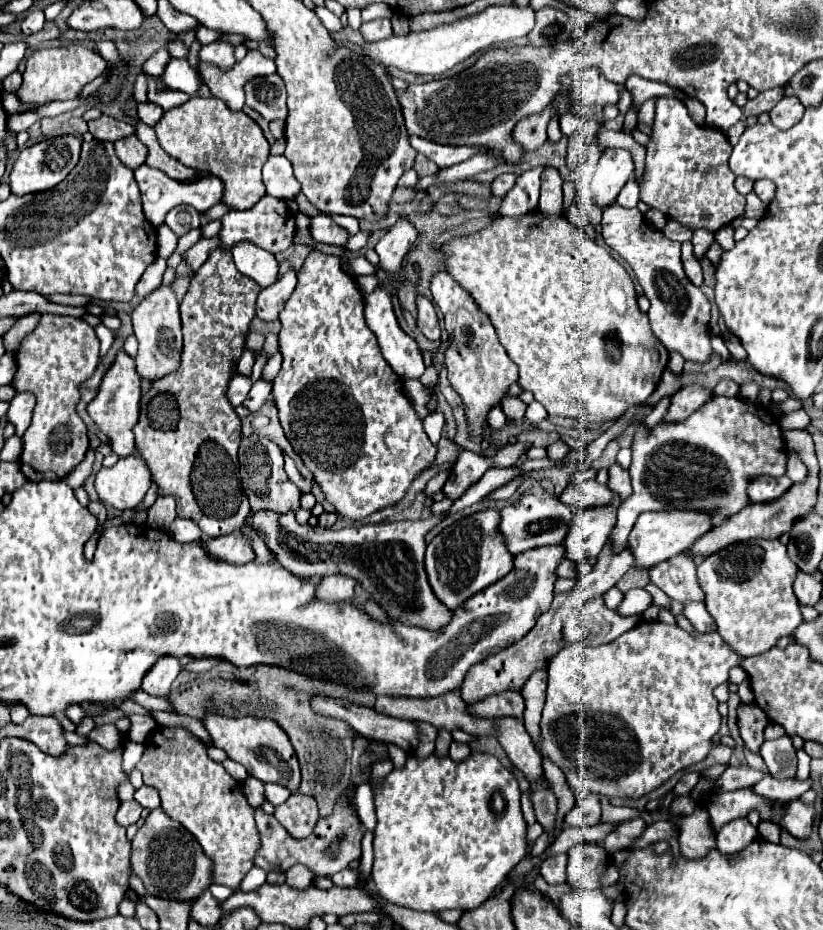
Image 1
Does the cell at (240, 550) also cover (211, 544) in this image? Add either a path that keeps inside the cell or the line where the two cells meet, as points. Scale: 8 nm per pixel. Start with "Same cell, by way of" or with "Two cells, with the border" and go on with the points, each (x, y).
Same cell, by way of (216, 547)

